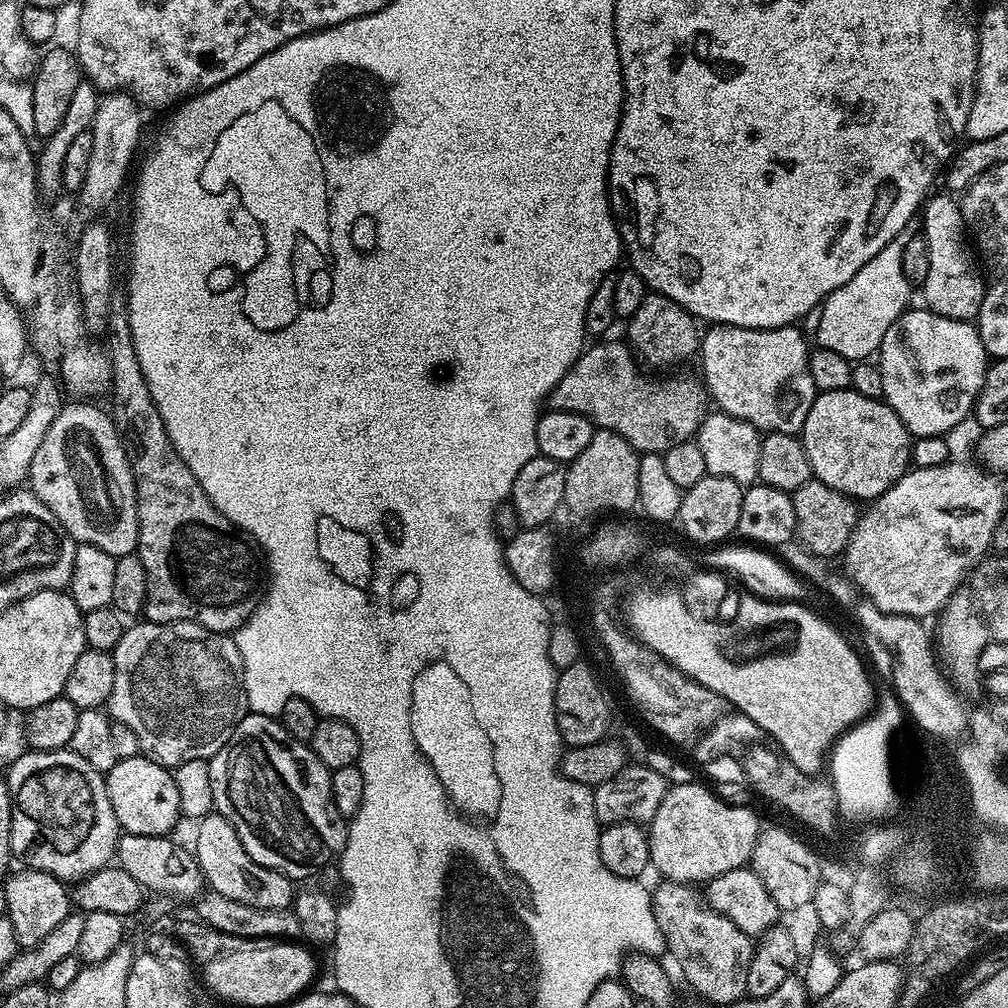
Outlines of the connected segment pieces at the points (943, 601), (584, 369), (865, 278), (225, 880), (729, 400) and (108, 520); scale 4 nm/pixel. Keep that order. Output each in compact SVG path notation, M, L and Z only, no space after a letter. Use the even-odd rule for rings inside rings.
M947 462L938 466L930 466L929 469L913 467L911 470L904 473L904 477L902 477L897 484L892 485L891 488L888 488L883 494L876 497L876 499L871 501L865 508L868 509L866 509L865 512L863 509L863 511L859 513L856 529L852 531L852 540L849 542L842 556L842 560L848 563L849 570L847 569L847 571L850 573L855 587L859 589L859 591L861 588L861 590L864 591L863 595L871 600L874 606L878 606L884 612L893 612L894 614L914 616L917 618L929 618L928 616L932 615L935 617L937 613L951 601L948 599L959 590L960 583L963 582L964 576L970 575L972 567L974 567L987 552L990 552L992 539L994 538L994 530L1006 510L1006 504L1004 504L1004 488L1000 485L998 477L991 476L988 472L983 472L976 464L954 464L954 462Z
M605 339L585 347L580 357L566 370L549 394L547 407L553 412L573 412L590 417L596 428L622 434L637 452L664 453L678 442L693 439L700 426L702 411L696 400L676 392L672 384L643 384L636 377L636 368L628 364L630 348L627 343Z
M915 223L905 226L850 282L838 286L821 304L822 320L814 335L817 345L826 350L834 350L834 354L842 354L842 358L853 362L864 362L875 357L880 351L882 338L886 338L886 330L909 307L913 285L908 283L906 274L902 274L902 250L910 243L910 238L917 235Z
M219 814L204 816L195 825L195 828L196 864L204 876L205 885L211 891L236 902L245 903L246 906L260 907L262 910L291 909L294 899L293 881L289 877L283 876L278 870L270 870L266 866L254 862L254 858L250 858L250 854L246 854L246 846L242 846L234 826L230 826L230 822L225 816Z
M712 326L709 332L703 333L698 349L698 361L700 360L700 368L704 371L704 384L708 387L710 395L716 399L715 407L721 412L730 414L736 418L749 420L755 428L760 429L761 433L770 432L790 432L799 433L806 422L806 414L810 414L810 406L815 402L818 390L814 386L814 378L810 378L810 366L808 365L808 357L810 355L810 344L807 344L805 333L799 327L789 326L786 328L734 328L731 326Z
M68 402L61 407L59 414L54 418L54 422L50 426L50 430L46 430L46 438L42 438L42 446L38 446L38 454L34 454L34 462L30 466L26 477L30 490L42 502L42 506L46 506L46 510L50 510L50 514L54 514L54 518L58 518L58 522L62 522L62 526L72 535L73 540L77 544L89 544L90 546L98 546L98 550L106 550L106 554L111 556L130 556L136 552L136 543L138 542L138 510L136 509L136 483L132 477L132 463L128 461L128 455L124 449L124 444L120 440L120 432L116 428L116 424L112 420L111 415L107 411L104 412L100 408L95 408L92 402Z

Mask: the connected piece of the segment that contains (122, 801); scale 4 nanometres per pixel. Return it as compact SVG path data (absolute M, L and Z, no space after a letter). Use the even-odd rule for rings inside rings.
M143 754L125 756L106 773L104 785L114 806L121 829L143 836L168 836L176 820L181 819L178 806L178 788L174 786L172 772L156 764Z

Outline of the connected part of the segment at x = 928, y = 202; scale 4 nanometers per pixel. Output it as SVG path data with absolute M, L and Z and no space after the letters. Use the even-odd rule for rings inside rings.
M929 195L922 205L922 235L930 254L930 274L926 274L926 282L922 285L923 303L928 311L939 316L972 322L980 315L986 280L981 265L980 268L976 265L977 253L970 243L968 226L959 203L951 195L943 195Z

